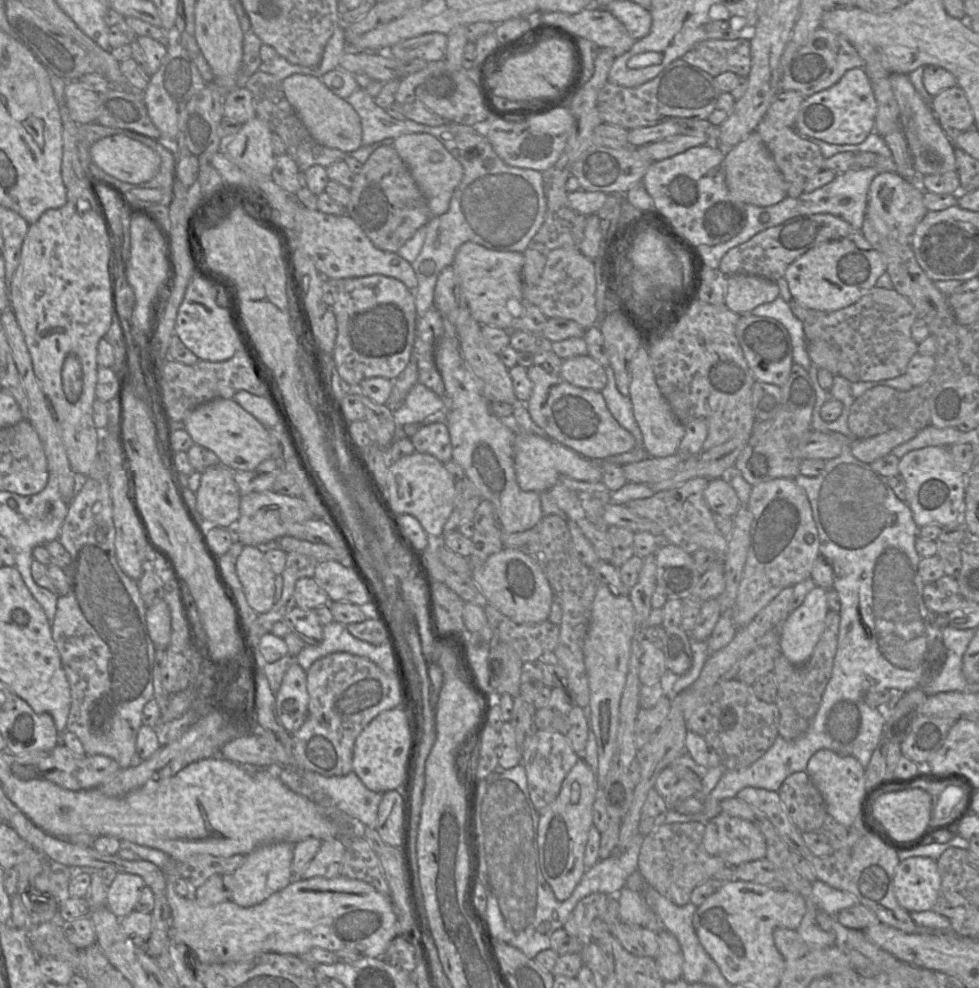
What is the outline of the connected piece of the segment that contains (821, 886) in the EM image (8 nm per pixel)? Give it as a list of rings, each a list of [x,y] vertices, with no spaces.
[[[819,880],[812,883],[811,894],[818,908],[830,916],[835,916],[840,910],[859,904],[855,895],[833,888]]]

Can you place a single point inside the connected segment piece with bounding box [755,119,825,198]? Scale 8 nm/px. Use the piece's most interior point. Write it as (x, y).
(798, 160)

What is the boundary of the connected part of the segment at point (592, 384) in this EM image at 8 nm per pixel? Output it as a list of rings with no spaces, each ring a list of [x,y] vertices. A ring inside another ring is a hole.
[[[588,355],[563,360],[558,375],[573,386],[598,392],[607,382],[605,368]]]

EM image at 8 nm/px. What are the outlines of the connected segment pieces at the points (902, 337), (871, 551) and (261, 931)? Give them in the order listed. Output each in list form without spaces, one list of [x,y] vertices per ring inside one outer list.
[[[874,286],[856,303],[831,312],[808,310],[793,299],[789,306],[803,322],[807,342],[824,340],[839,349],[837,375],[850,382],[886,380],[905,374],[908,362],[917,353],[918,344],[911,336],[916,310],[894,289]]]
[[[844,450],[839,456],[826,460],[825,467],[823,471],[816,477],[805,477],[802,475],[798,475],[793,479],[796,484],[802,488],[808,498],[812,509],[813,519],[815,521],[818,537],[819,537],[819,553],[821,556],[827,559],[833,569],[833,585],[832,588],[838,593],[840,599],[840,626],[838,633],[838,645],[837,652],[834,659],[834,665],[832,669],[832,676],[827,684],[826,690],[824,692],[822,702],[820,707],[812,719],[807,731],[800,736],[799,738],[791,741],[787,741],[781,737],[777,737],[774,744],[768,749],[768,751],[759,758],[756,762],[751,764],[750,766],[734,769],[734,770],[726,770],[722,775],[721,779],[715,786],[715,788],[710,792],[710,794],[704,799],[704,809],[695,814],[679,814],[675,810],[670,809],[666,819],[665,824],[673,824],[673,823],[682,823],[682,822],[702,822],[706,823],[708,820],[716,816],[720,811],[720,803],[722,800],[726,798],[734,798],[738,794],[739,791],[746,787],[759,788],[768,791],[778,792],[784,780],[795,772],[806,772],[807,764],[810,758],[819,750],[827,749],[831,750],[838,755],[841,756],[851,756],[859,761],[864,767],[870,761],[871,755],[879,744],[885,725],[885,717],[879,711],[878,708],[873,708],[868,706],[864,701],[864,695],[869,691],[881,691],[885,689],[899,689],[904,688],[905,691],[908,691],[910,688],[918,687],[921,679],[925,673],[925,663],[927,660],[927,654],[930,648],[931,643],[934,642],[936,638],[936,628],[934,626],[934,614],[930,612],[922,598],[922,592],[925,583],[922,581],[919,572],[918,572],[918,563],[921,559],[919,554],[915,548],[915,540],[917,538],[917,533],[919,527],[916,525],[912,511],[909,505],[900,500],[893,490],[887,484],[887,478],[881,476],[877,472],[875,472],[870,464],[862,462],[855,458],[849,450]]]
[[[343,876],[334,878],[313,877],[309,879],[294,878],[294,880],[284,889],[274,893],[268,899],[260,904],[251,907],[241,907],[231,900],[223,901],[219,904],[201,907],[193,897],[181,897],[174,889],[175,884],[167,884],[167,900],[172,910],[172,925],[170,926],[170,940],[173,943],[186,945],[196,957],[205,964],[223,964],[228,962],[249,962],[256,956],[263,953],[278,953],[301,956],[307,954],[312,948],[321,948],[332,952],[336,951],[353,951],[363,957],[380,958],[385,953],[390,942],[398,935],[398,921],[395,910],[390,901],[379,893],[372,885],[365,881],[350,879]]]

